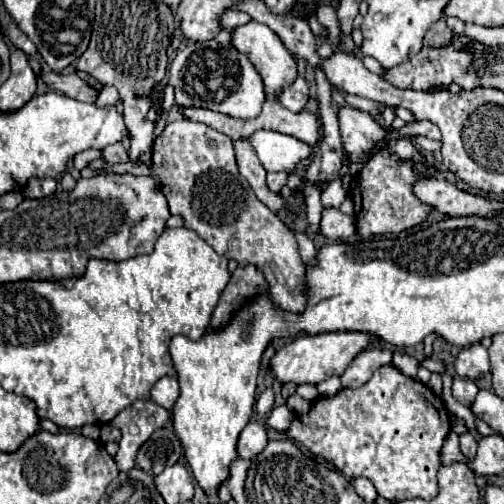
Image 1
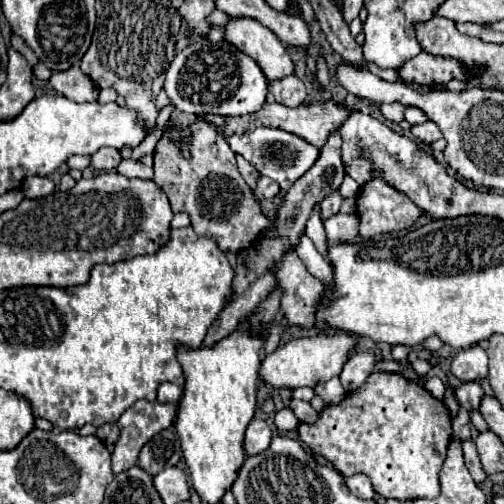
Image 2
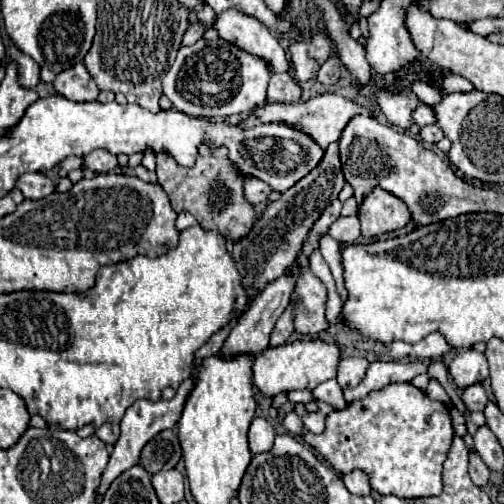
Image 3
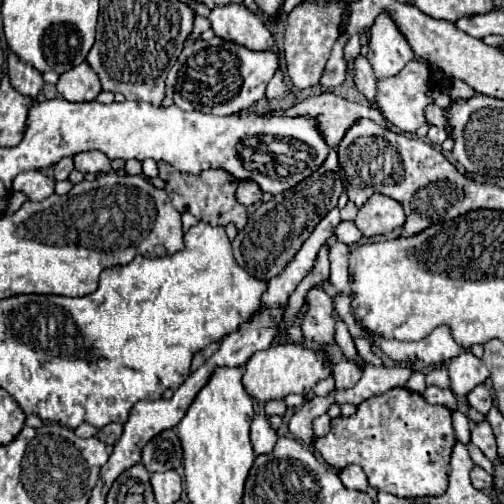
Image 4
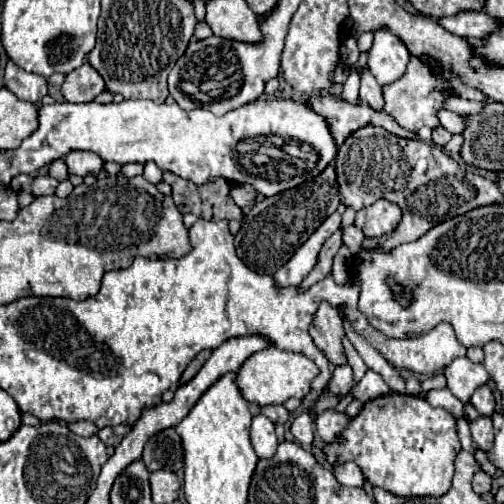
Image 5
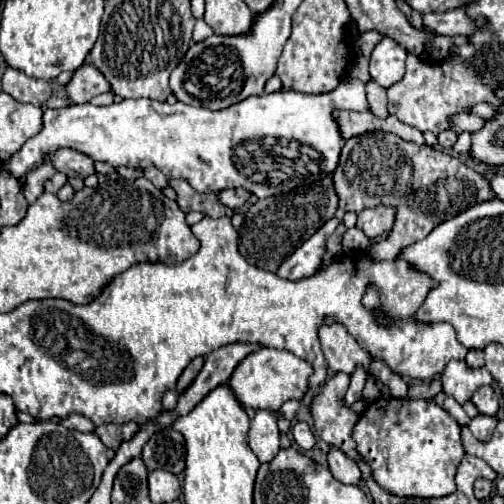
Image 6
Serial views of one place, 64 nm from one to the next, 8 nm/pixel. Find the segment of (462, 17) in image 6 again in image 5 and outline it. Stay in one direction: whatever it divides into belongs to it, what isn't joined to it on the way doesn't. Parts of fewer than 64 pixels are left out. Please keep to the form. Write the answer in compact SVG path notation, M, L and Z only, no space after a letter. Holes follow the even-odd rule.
M458 12L454 16L444 16L436 20L446 32L456 36L472 36L472 38L484 38L492 34L498 24L490 16L484 16L484 12Z

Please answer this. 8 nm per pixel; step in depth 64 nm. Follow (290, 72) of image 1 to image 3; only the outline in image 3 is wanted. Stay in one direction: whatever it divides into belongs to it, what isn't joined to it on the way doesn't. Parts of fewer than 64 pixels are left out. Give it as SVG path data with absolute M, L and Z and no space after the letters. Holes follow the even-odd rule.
M230 8L216 14L214 28L218 30L222 40L232 42L242 50L268 60L272 72L288 70L284 48L278 44L276 36L260 20L236 8Z

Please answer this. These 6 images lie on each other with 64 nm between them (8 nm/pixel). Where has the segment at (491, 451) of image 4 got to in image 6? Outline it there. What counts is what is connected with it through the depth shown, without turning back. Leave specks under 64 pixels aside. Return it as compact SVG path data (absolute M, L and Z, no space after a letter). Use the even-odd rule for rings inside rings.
M478 414L478 416L472 418L472 422L470 422L470 430L472 430L472 434L474 434L476 438L480 438L480 440L488 440L488 438L492 436L496 424L498 424L498 420L496 420L494 416Z

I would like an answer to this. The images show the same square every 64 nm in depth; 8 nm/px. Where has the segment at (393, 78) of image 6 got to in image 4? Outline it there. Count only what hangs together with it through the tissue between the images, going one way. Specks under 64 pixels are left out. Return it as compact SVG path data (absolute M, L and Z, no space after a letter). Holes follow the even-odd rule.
M378 16L376 24L370 28L368 62L374 68L378 80L392 78L414 58L404 36L398 32L396 24L388 16Z

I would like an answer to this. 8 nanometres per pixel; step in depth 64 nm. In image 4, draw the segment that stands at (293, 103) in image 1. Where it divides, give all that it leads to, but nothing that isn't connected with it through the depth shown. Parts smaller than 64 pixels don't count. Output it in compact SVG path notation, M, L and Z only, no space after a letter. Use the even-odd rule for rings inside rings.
M274 74L274 78L268 82L268 88L266 88L266 98L272 100L272 98L280 98L284 94L284 82L282 82L282 74Z

